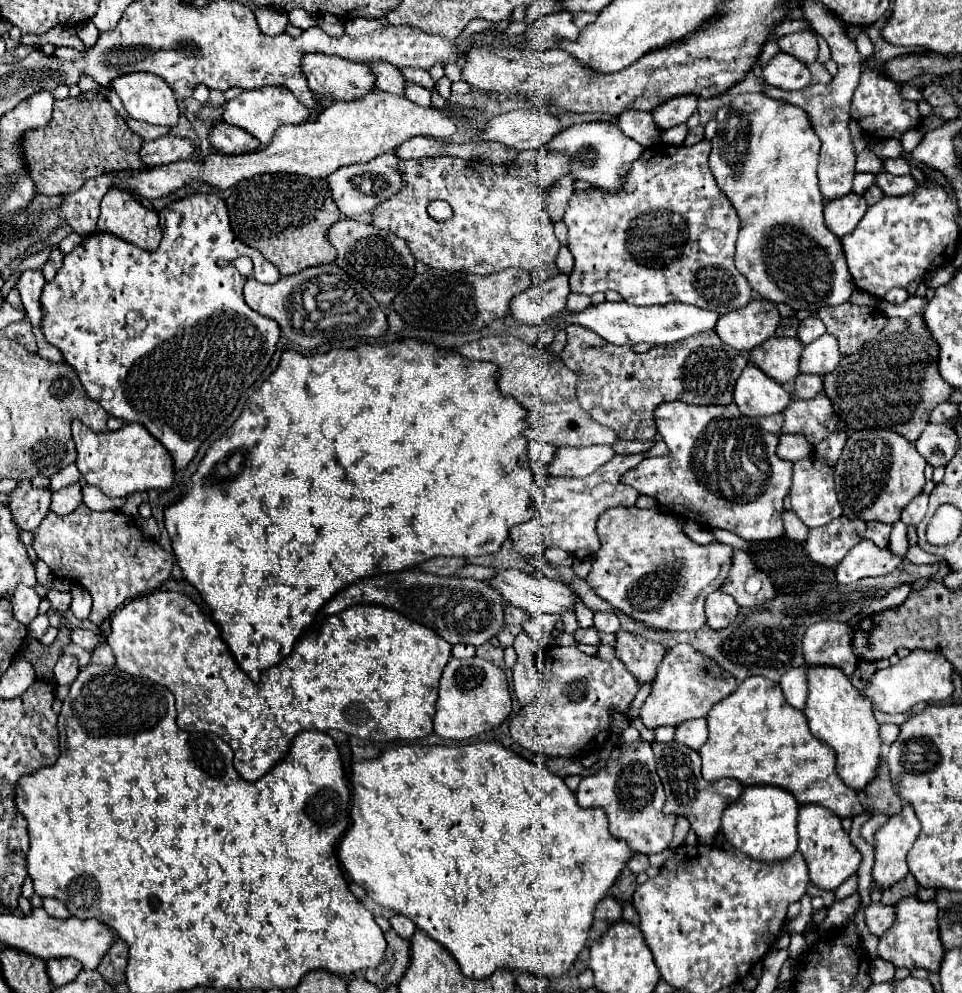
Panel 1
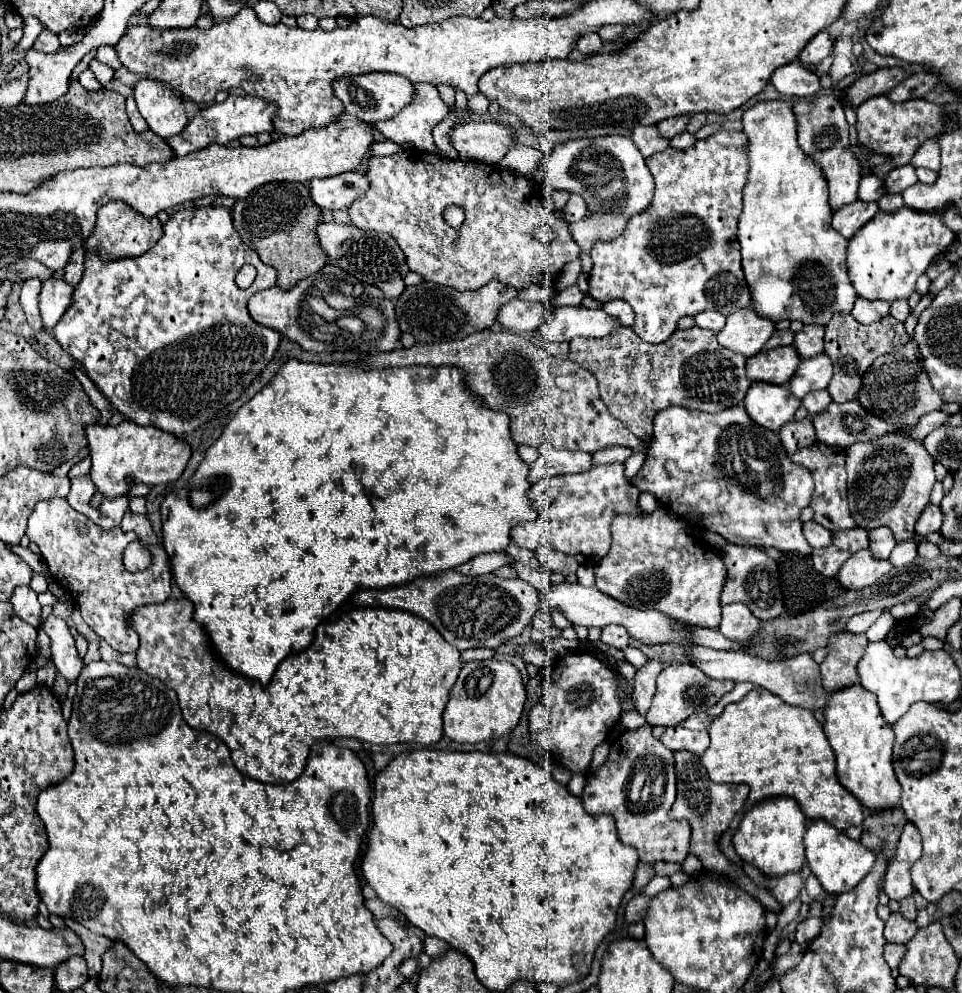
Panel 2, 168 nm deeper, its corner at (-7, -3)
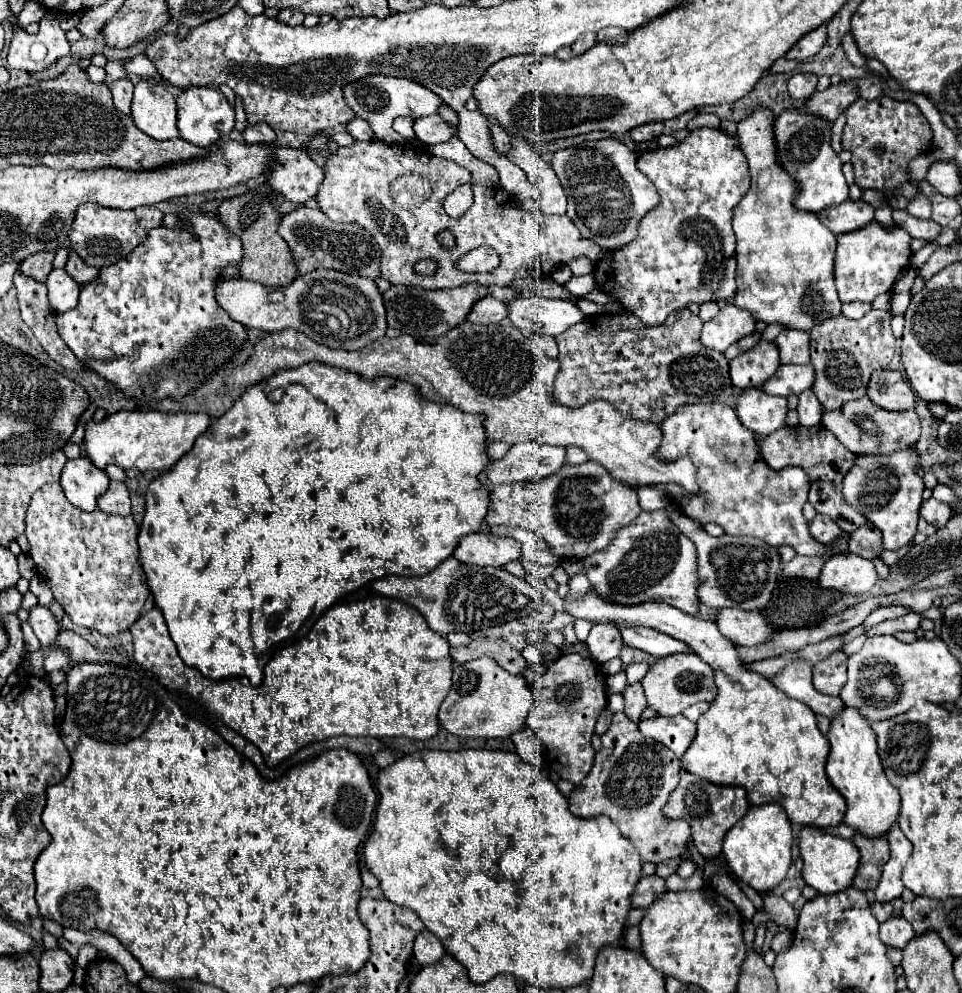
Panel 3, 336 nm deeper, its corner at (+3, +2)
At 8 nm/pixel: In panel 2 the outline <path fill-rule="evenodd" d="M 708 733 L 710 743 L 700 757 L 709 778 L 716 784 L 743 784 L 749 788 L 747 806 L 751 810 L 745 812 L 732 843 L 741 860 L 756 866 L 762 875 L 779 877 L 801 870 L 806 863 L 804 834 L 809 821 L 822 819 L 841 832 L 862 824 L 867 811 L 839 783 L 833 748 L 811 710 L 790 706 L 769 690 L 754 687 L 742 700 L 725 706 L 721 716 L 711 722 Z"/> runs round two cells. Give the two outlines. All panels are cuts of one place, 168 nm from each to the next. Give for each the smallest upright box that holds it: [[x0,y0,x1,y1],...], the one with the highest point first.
[[700,687,867,832],[733,798,808,877]]

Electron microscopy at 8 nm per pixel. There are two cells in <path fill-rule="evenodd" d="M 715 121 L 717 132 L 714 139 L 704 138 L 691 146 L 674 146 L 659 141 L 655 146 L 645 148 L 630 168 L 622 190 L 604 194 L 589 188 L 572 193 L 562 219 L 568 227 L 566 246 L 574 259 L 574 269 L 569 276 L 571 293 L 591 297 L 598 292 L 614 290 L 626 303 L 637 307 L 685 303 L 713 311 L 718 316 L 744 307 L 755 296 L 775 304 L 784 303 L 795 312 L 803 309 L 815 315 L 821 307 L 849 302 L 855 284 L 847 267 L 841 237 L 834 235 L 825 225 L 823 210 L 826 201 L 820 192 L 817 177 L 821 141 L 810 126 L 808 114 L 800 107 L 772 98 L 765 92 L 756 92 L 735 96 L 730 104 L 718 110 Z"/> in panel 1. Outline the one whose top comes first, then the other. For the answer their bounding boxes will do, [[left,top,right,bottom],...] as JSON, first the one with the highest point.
[[709,92,855,315],[562,138,755,316]]

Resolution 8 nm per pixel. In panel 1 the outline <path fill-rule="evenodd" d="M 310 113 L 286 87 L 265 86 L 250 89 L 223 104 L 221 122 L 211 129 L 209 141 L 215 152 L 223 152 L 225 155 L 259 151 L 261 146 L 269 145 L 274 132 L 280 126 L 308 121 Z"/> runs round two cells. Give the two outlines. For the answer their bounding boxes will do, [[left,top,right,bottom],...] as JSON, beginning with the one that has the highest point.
[[221,86,310,146],[209,122,261,155]]

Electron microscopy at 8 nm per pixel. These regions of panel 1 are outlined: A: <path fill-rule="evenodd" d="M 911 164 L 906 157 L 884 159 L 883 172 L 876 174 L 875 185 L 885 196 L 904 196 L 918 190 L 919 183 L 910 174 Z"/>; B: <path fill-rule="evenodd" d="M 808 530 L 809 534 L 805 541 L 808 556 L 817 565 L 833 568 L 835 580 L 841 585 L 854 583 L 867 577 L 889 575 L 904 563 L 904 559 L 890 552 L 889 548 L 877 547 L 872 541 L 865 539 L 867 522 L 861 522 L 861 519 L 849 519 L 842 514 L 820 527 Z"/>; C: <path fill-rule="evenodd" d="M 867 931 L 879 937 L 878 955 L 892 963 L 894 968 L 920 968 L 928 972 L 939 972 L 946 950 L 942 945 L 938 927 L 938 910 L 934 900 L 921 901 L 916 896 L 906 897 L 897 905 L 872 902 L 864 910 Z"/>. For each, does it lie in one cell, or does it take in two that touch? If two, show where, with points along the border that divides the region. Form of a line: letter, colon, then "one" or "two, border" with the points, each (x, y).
A: two, border (883, 172), (887, 171), (896, 175), (910, 176)
B: two, border (864, 538), (848, 552), (834, 568)
C: two, border (895, 906), (895, 920), (881, 937)

